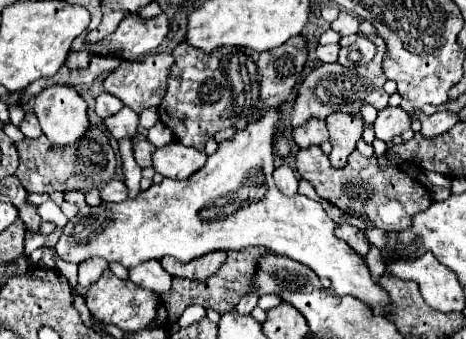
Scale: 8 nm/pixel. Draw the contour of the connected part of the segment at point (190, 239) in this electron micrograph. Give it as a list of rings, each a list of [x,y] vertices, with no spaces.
[[[281,106],[275,110],[269,108],[259,120],[249,122],[243,130],[237,130],[231,140],[219,142],[219,148],[213,156],[207,158],[207,164],[191,174],[187,180],[171,180],[165,178],[161,184],[153,184],[147,190],[141,190],[137,198],[127,198],[119,204],[101,202],[99,206],[89,206],[83,198],[83,192],[69,192],[65,194],[65,200],[75,204],[79,208],[79,214],[71,218],[63,234],[55,246],[55,252],[61,260],[81,264],[89,258],[103,258],[107,264],[119,262],[125,268],[133,268],[137,264],[143,264],[147,260],[161,260],[163,256],[177,258],[179,262],[191,262],[199,256],[205,256],[209,252],[217,250],[245,250],[251,246],[265,246],[275,254],[283,254],[291,260],[297,260],[305,266],[309,266],[319,278],[331,280],[331,290],[337,296],[353,296],[361,302],[365,302],[373,314],[387,316],[391,308],[391,298],[387,290],[383,290],[369,272],[369,266],[365,264],[365,258],[359,256],[347,242],[339,240],[333,230],[335,222],[327,216],[327,212],[321,208],[319,202],[297,194],[297,196],[285,196],[273,182],[273,162],[275,162],[275,134],[281,126],[283,112]]]

